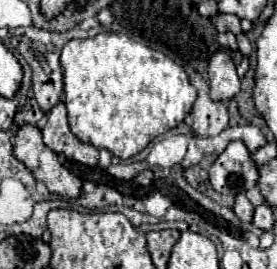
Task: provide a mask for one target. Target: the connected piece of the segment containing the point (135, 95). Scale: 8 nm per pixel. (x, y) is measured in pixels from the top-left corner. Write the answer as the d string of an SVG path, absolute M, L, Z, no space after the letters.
M106 31L92 39L68 41L62 49L60 65L64 71L64 103L72 133L96 149L108 149L122 161L138 155L154 137L178 127L196 99L196 91L190 87L188 75L180 65L168 55L140 45L122 33Z

